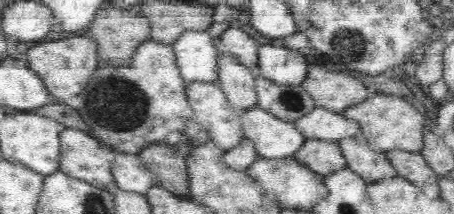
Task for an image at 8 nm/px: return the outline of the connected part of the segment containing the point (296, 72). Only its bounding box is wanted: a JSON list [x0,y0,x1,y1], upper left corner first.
[256,46,307,86]

